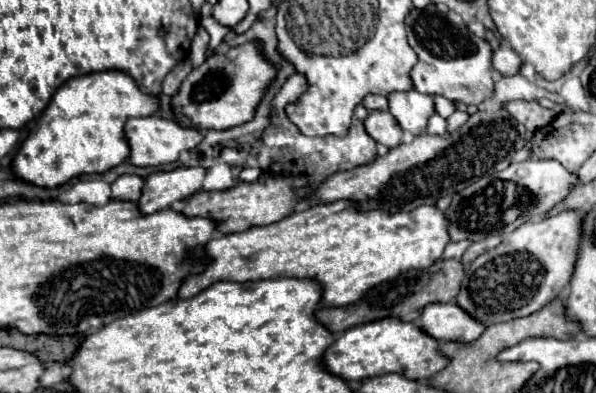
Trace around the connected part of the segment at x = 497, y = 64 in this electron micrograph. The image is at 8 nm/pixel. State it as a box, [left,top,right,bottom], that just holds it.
[493,46,521,76]

